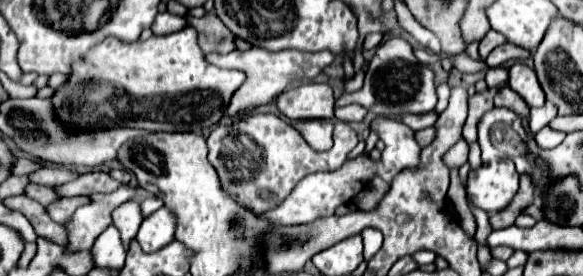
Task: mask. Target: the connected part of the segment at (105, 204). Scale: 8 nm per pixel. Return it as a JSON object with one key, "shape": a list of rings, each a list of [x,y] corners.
{"shape":[[[121,186],[119,190],[111,194],[95,194],[91,196],[93,204],[81,206],[77,214],[73,214],[73,220],[67,222],[67,232],[69,232],[69,244],[67,248],[71,252],[79,250],[89,250],[95,242],[95,238],[111,224],[111,212],[127,202],[135,194],[135,188],[131,186]]]}

